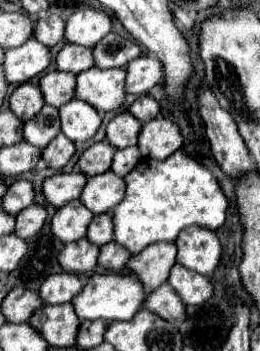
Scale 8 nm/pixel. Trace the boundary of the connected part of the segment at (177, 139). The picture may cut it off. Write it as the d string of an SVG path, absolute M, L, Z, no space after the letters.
M165 117L151 119L143 125L139 135L139 149L143 157L151 159L167 159L183 145L183 135L177 123Z

